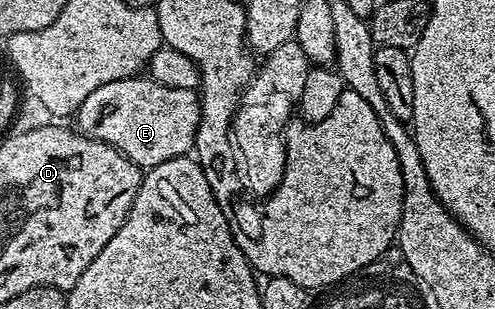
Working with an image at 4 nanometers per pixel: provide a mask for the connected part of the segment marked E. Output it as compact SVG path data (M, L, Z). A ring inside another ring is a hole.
M139 74L116 82L104 82L76 113L77 131L112 146L138 168L149 170L172 158L187 155L194 148L202 101L193 88L169 88Z

